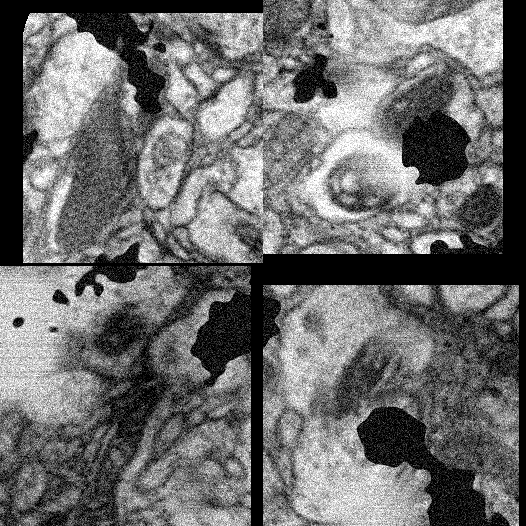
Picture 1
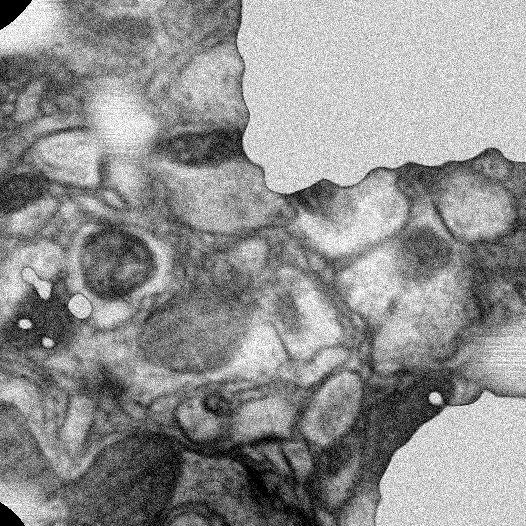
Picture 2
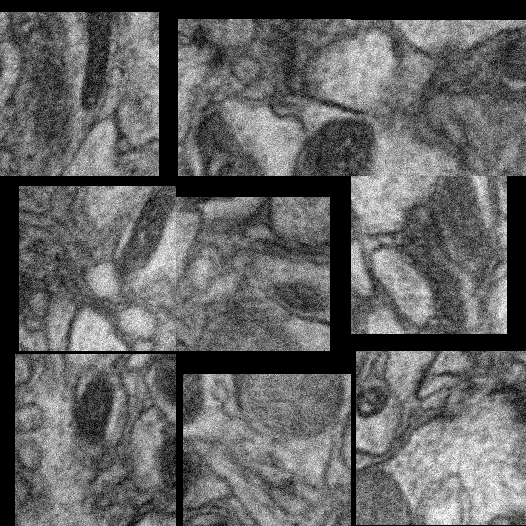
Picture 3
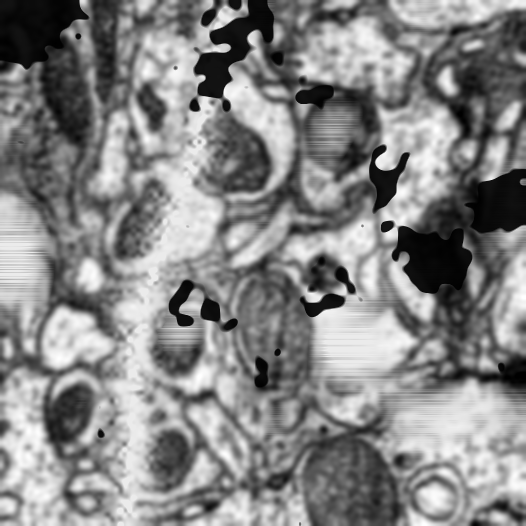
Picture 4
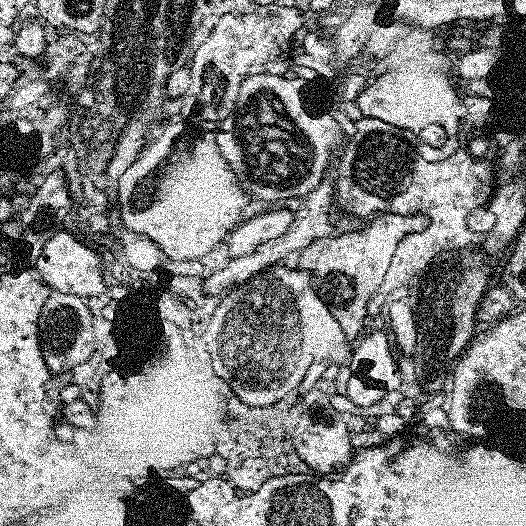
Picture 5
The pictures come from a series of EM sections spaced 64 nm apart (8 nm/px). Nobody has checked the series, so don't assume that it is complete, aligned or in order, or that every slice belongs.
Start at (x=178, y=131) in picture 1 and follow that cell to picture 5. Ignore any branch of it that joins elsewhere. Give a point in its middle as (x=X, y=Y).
(x=403, y=322)

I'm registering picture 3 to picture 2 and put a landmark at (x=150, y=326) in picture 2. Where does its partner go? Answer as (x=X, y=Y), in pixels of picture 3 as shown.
(x=248, y=409)

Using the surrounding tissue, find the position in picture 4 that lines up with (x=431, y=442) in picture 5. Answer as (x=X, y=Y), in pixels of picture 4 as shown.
(x=477, y=370)

